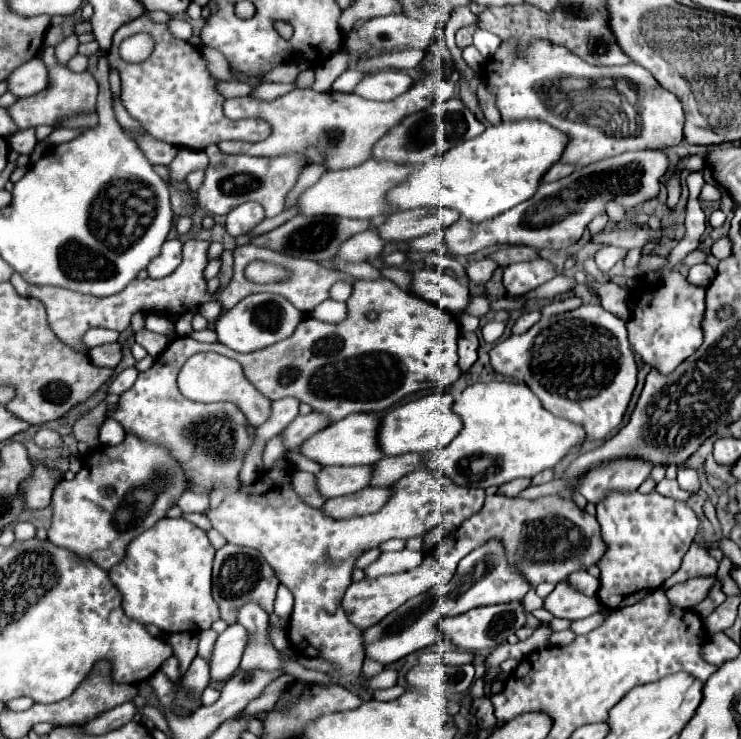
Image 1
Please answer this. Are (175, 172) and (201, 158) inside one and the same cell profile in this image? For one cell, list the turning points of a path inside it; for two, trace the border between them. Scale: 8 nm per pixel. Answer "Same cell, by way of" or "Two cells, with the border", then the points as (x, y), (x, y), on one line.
Same cell, by way of (188, 163)

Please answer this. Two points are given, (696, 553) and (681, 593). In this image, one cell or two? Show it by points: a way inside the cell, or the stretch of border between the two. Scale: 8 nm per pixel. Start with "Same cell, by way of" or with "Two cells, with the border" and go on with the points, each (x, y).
Two cells, with the border (666, 589), (671, 588), (676, 584), (686, 582), (686, 580), (689, 580), (690, 578), (715, 577)

